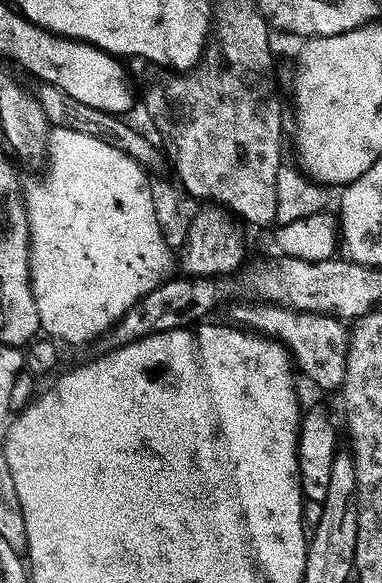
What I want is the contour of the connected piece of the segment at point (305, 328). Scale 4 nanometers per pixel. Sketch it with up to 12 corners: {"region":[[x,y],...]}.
{"region":[[238,303],[237,327],[286,345],[324,391],[346,380],[350,332],[335,316]]}

